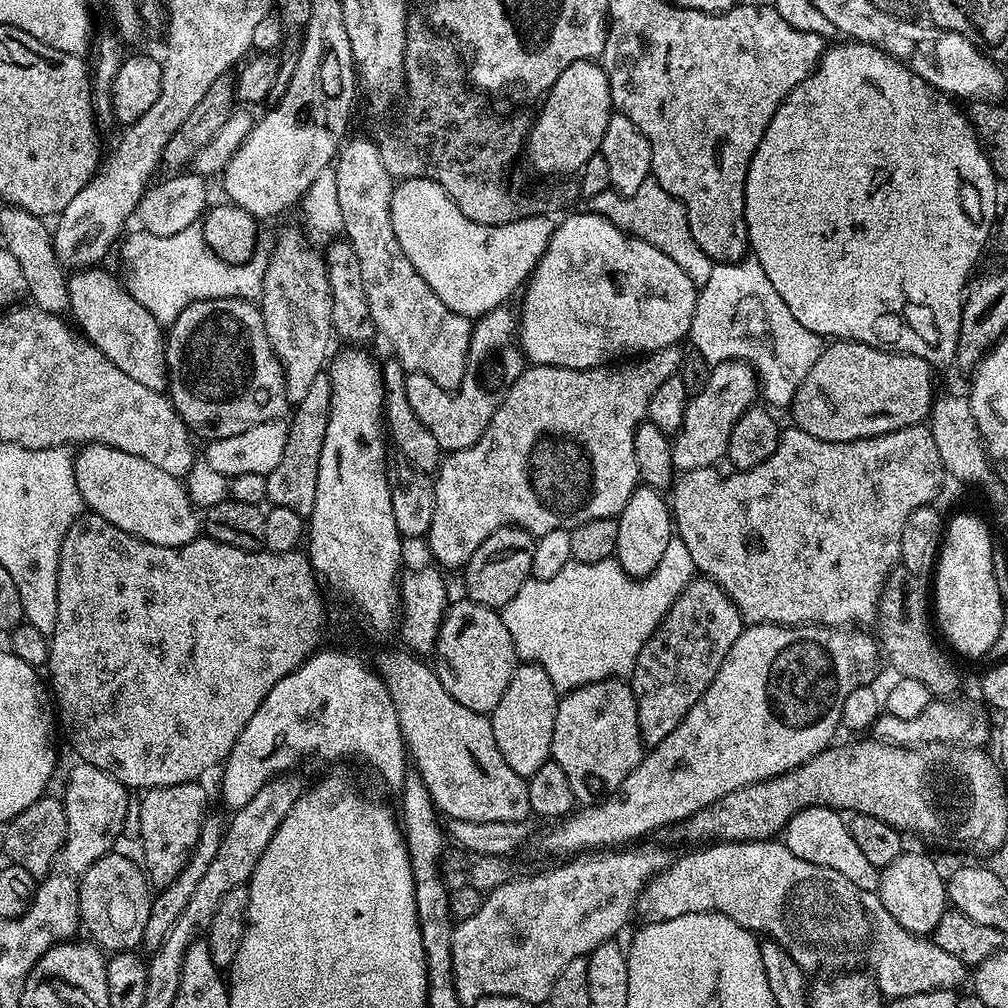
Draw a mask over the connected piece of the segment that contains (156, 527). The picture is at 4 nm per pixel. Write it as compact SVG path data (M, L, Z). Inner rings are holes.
M85 443L80 450L74 456L78 490L95 515L132 536L154 542L154 546L186 546L201 535L201 517L188 497L187 487L177 477L158 470L146 458L105 444Z

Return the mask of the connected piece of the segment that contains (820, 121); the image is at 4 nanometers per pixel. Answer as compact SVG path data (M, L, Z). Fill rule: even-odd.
M840 42L825 51L823 58L809 76L791 94L770 118L762 142L752 156L746 178L746 226L748 243L754 259L766 270L766 278L778 290L782 302L790 306L790 314L814 330L814 334L838 340L856 340L888 352L908 352L929 361L933 369L951 365L956 358L960 319L964 309L966 289L973 275L972 267L984 252L984 243L989 243L998 220L996 208L996 184L998 177L992 172L988 153L980 145L972 121L955 108L953 101L941 98L918 74L910 71L895 57L861 42Z

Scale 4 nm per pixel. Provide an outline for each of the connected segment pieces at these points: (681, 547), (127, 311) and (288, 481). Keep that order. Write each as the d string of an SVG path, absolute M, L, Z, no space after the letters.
M679 538L668 543L666 554L662 554L662 562L658 562L658 566L648 576L627 576L614 558L593 564L571 562L559 570L554 578L528 579L522 590L518 590L518 594L514 594L514 598L510 598L510 602L503 608L504 625L506 630L510 630L517 657L530 664L540 664L542 670L550 674L550 682L554 682L557 693L573 692L575 688L599 680L628 678L638 658L638 650L642 650L678 594L682 594L684 587L696 575L690 550L686 550L686 542Z
M104 266L73 271L68 278L68 293L71 319L90 343L98 346L122 374L130 374L138 386L164 392L168 387L168 363L164 353L166 332L161 321L150 314L148 305L135 300L127 287L121 281L119 284Z
M327 375L314 378L310 391L302 402L294 406L288 425L286 451L278 466L267 474L267 503L277 508L289 508L302 517L309 517L314 510L314 490L318 490L318 458L322 458L322 442L326 439L326 422L330 422L330 394L332 387Z

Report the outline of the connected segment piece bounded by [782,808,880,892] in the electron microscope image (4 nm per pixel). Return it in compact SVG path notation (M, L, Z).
M803 808L798 814L794 814L794 818L784 829L782 840L790 851L798 854L798 858L806 858L806 862L826 866L830 870L838 870L842 878L850 878L850 882L854 882L854 886L862 890L876 892L880 887L879 871L870 866L869 860L862 855L862 850L858 850L845 817L835 808Z

